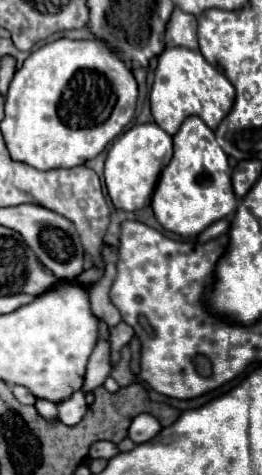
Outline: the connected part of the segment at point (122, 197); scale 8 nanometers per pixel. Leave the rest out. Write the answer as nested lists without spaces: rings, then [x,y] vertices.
[[[135,124],[125,134],[121,134],[111,144],[105,160],[105,186],[113,206],[127,212],[149,206],[159,174],[167,166],[171,156],[173,156],[173,140],[157,124]]]

